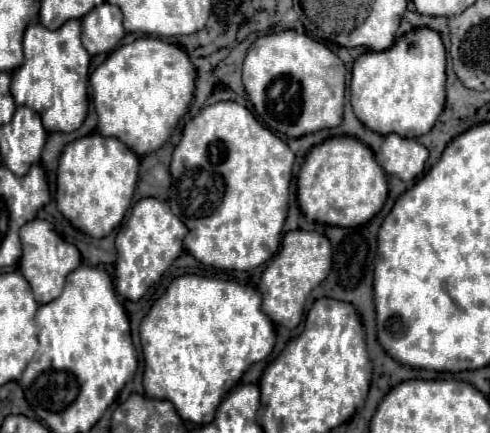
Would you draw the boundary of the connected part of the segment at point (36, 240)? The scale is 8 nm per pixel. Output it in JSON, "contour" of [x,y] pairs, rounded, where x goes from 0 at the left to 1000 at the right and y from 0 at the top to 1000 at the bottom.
{"contour":[[[78,503],[65,513],[53,513],[45,522],[41,554],[45,554],[41,628],[53,637],[65,674],[69,674],[69,693],[78,702],[94,702],[94,697],[118,688],[131,670],[135,637],[167,610],[167,591],[159,582],[159,573],[151,564],[135,559],[127,545],[118,545],[118,536],[110,531],[110,522],[102,513],[78,508]]]}

